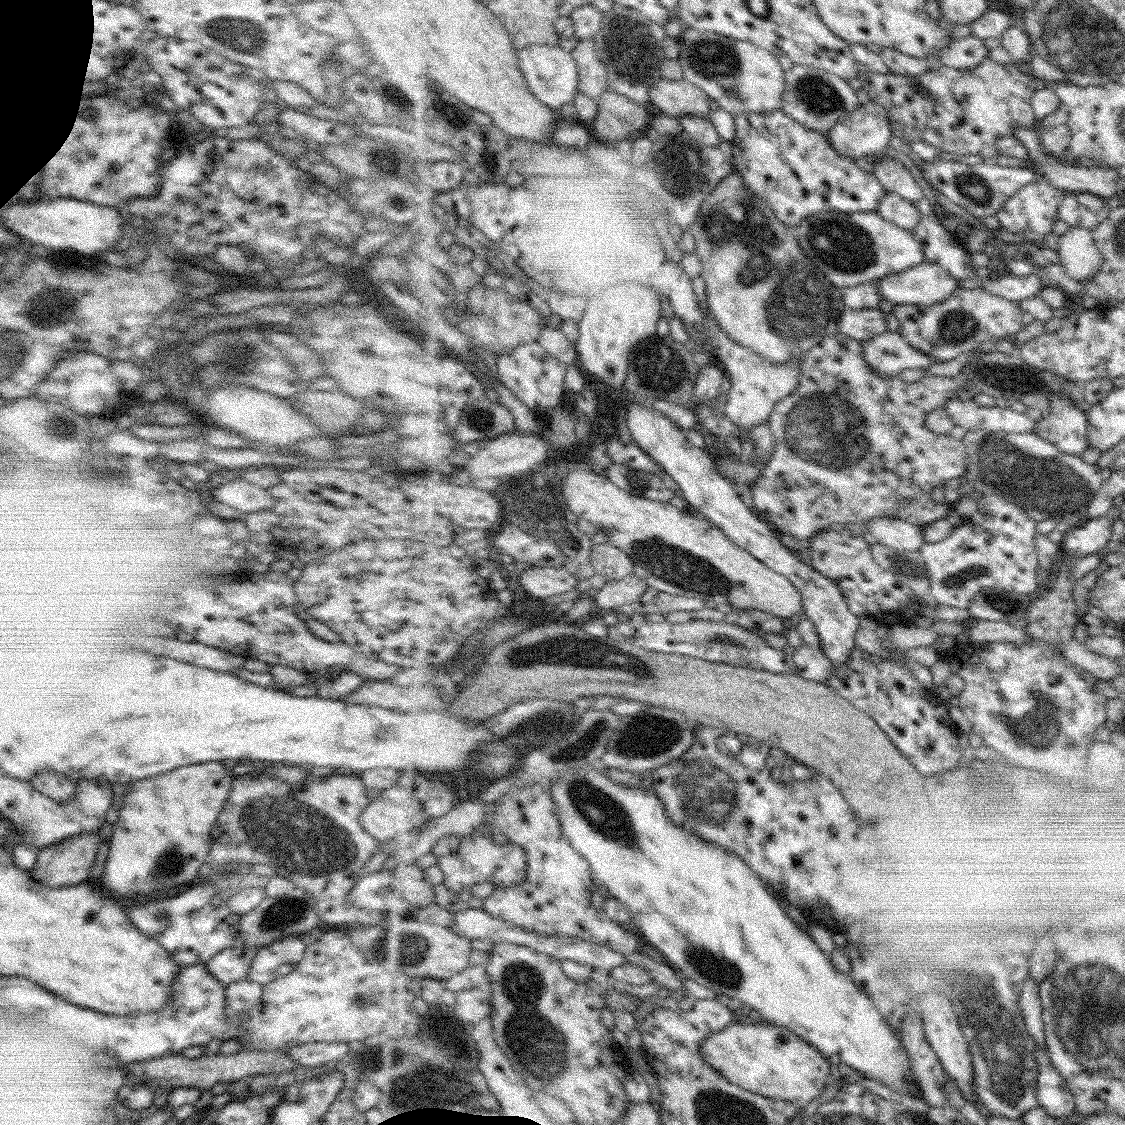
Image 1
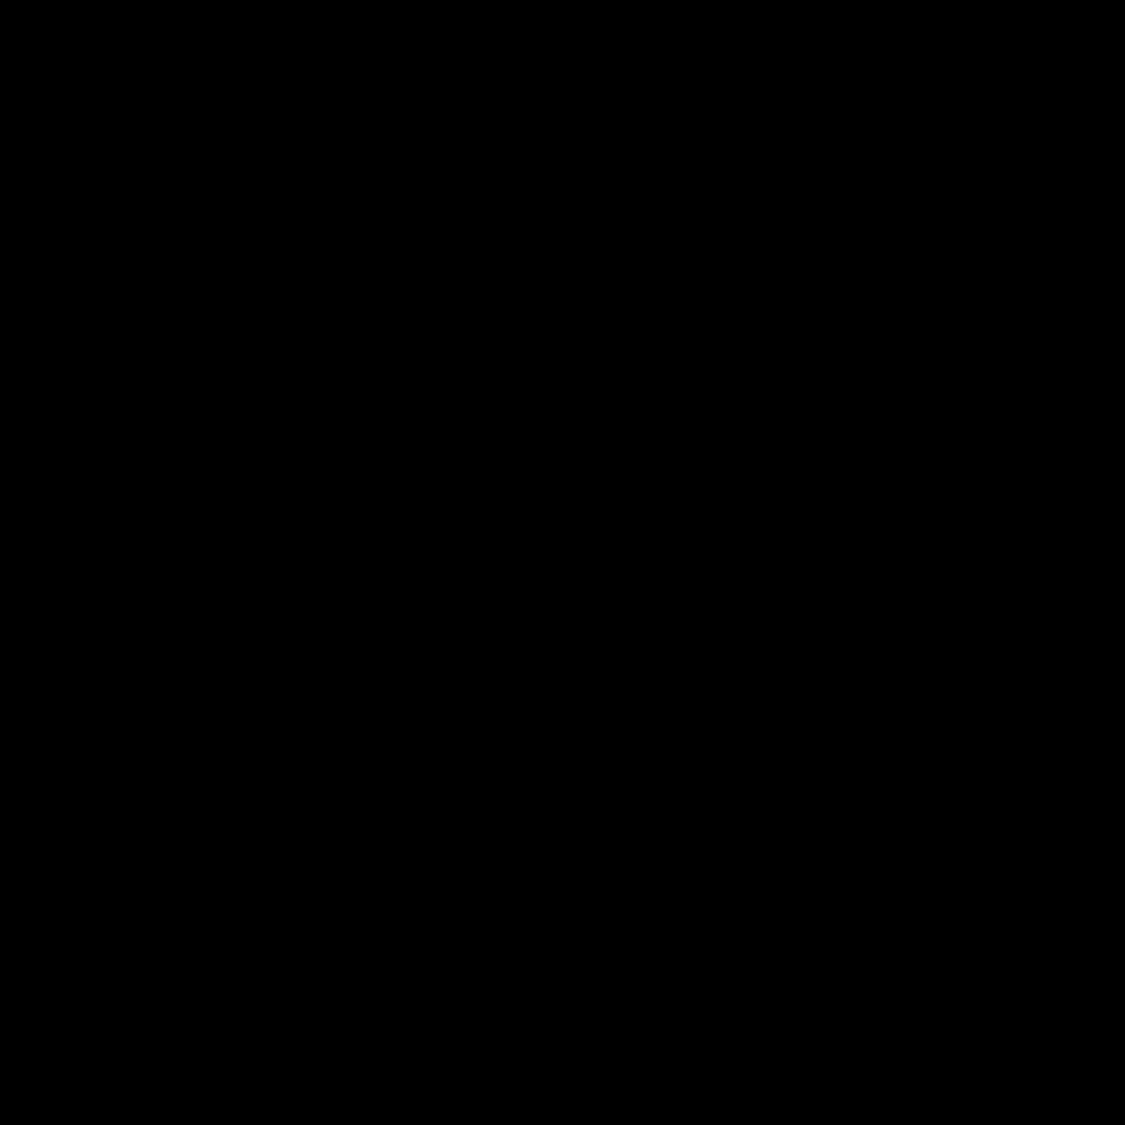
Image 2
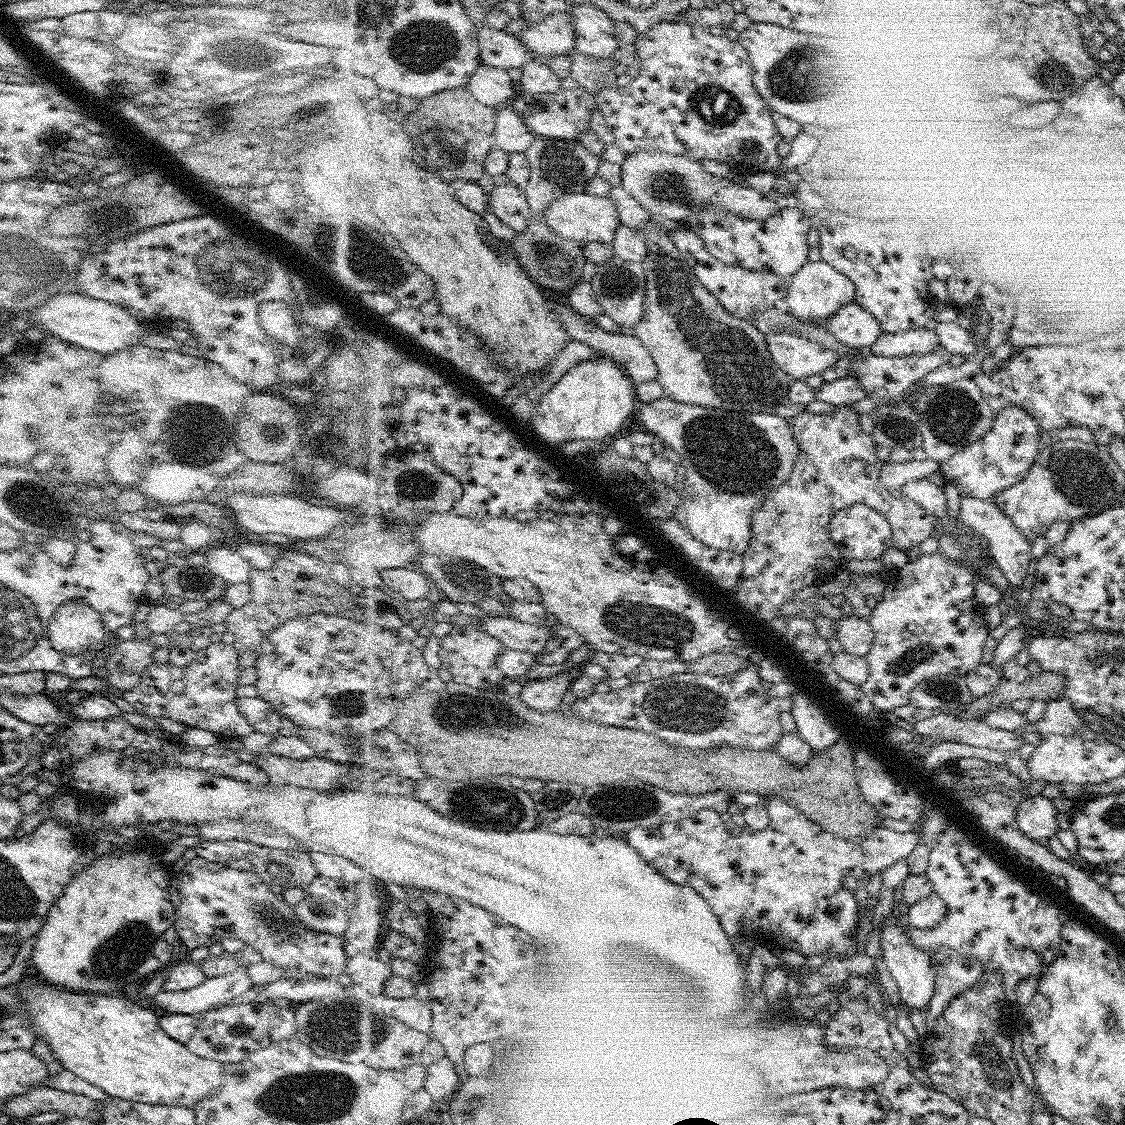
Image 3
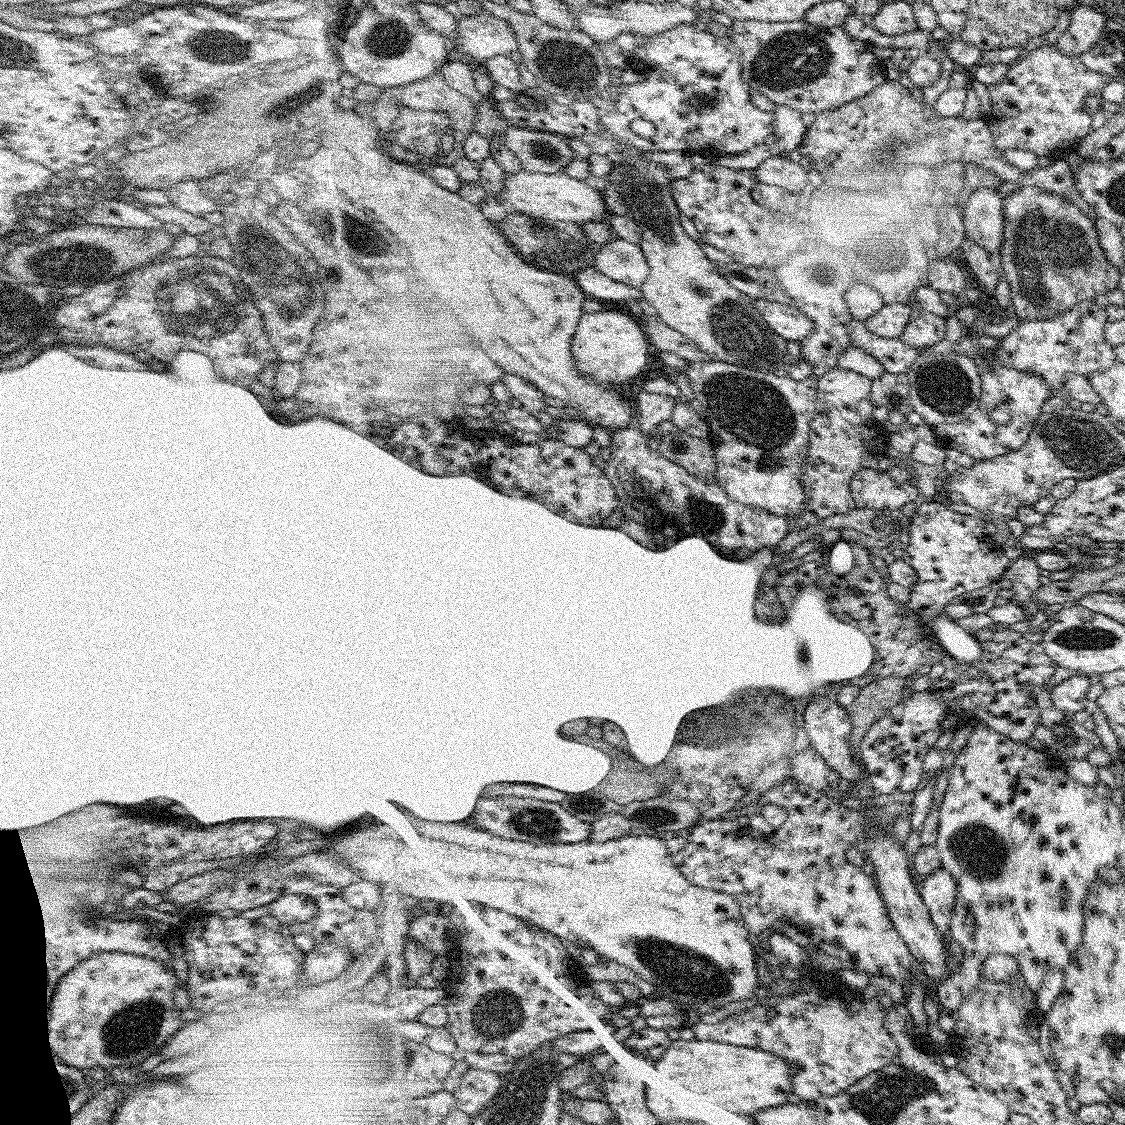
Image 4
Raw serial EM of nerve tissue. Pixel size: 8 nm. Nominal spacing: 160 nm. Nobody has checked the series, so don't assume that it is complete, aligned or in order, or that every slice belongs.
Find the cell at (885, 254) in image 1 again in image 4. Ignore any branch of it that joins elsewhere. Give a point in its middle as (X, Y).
(864, 301)

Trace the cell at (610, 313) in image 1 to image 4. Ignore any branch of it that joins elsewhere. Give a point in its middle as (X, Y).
(611, 348)

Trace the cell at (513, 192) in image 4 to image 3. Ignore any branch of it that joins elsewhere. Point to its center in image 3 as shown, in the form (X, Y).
(586, 218)

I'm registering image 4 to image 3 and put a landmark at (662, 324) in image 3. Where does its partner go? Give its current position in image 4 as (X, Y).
(671, 293)

